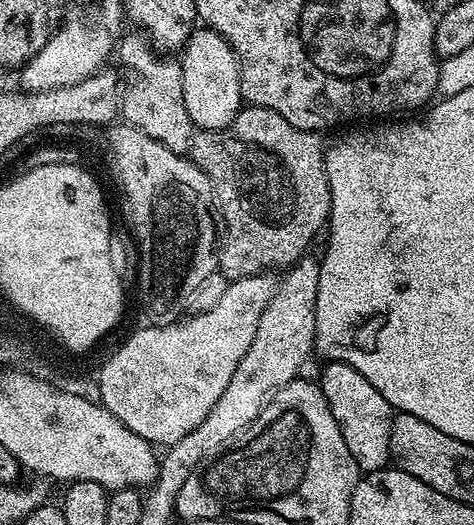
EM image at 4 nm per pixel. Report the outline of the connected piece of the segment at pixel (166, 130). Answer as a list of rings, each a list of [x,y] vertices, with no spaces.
[[[130,32],[134,33],[128,34],[119,45],[118,42],[116,45],[116,57],[118,53],[119,59],[134,72],[135,77],[130,90],[127,93],[125,90],[120,105],[121,116],[131,129],[139,129],[145,137],[156,139],[156,143],[164,143],[168,151],[189,154],[196,126],[188,115],[188,107],[184,107],[182,66],[177,60],[163,59],[159,56],[141,32]]]

